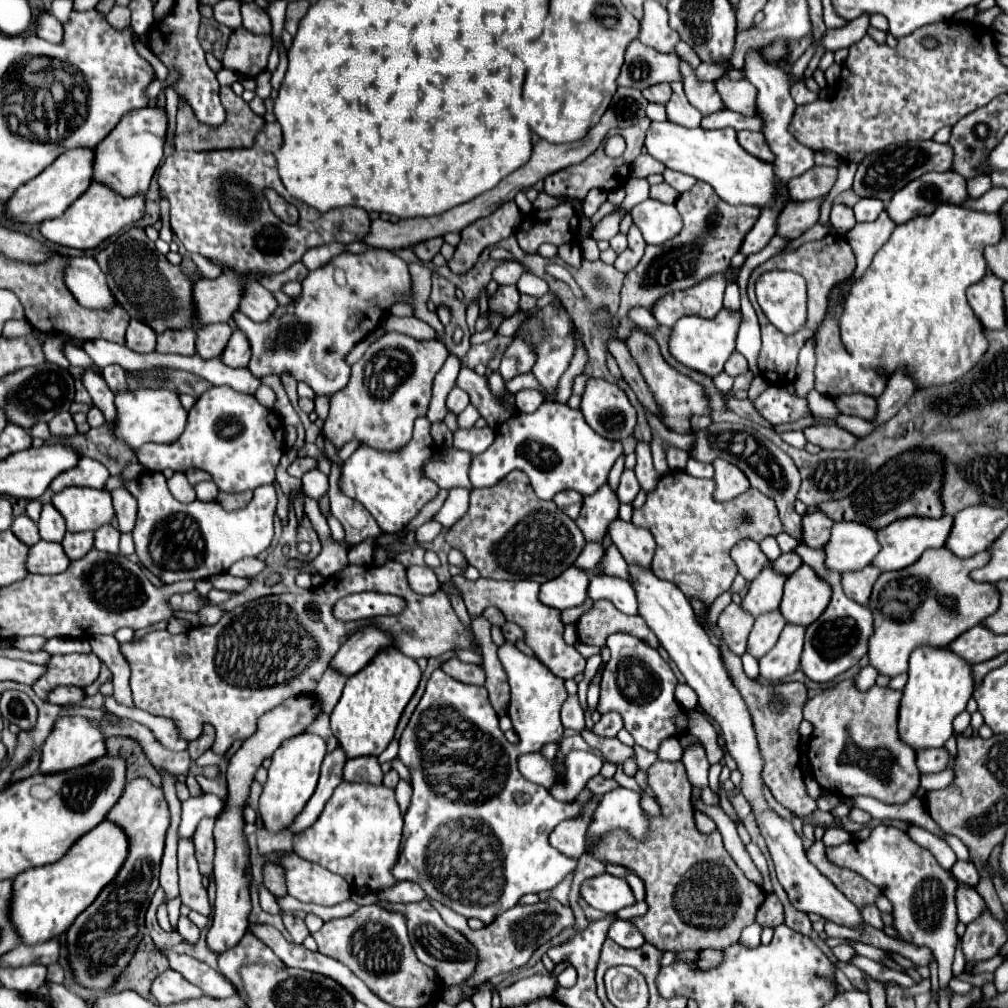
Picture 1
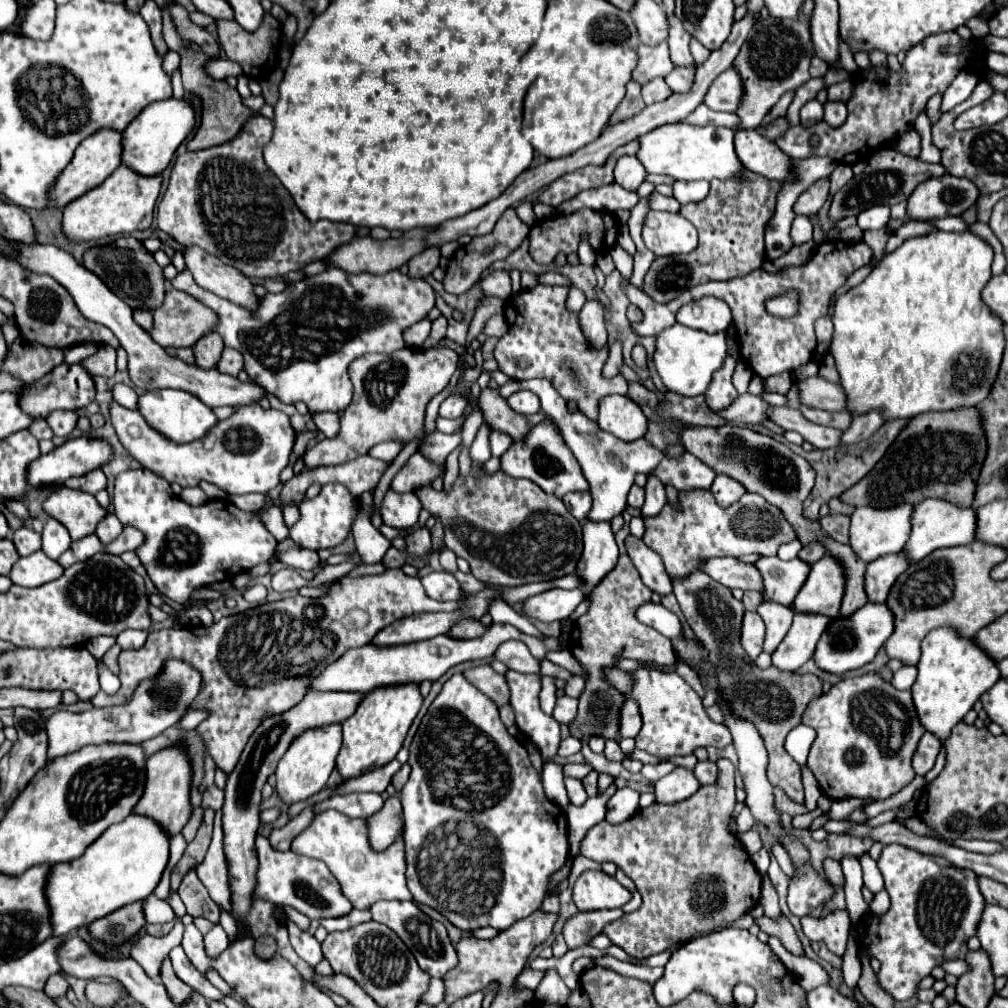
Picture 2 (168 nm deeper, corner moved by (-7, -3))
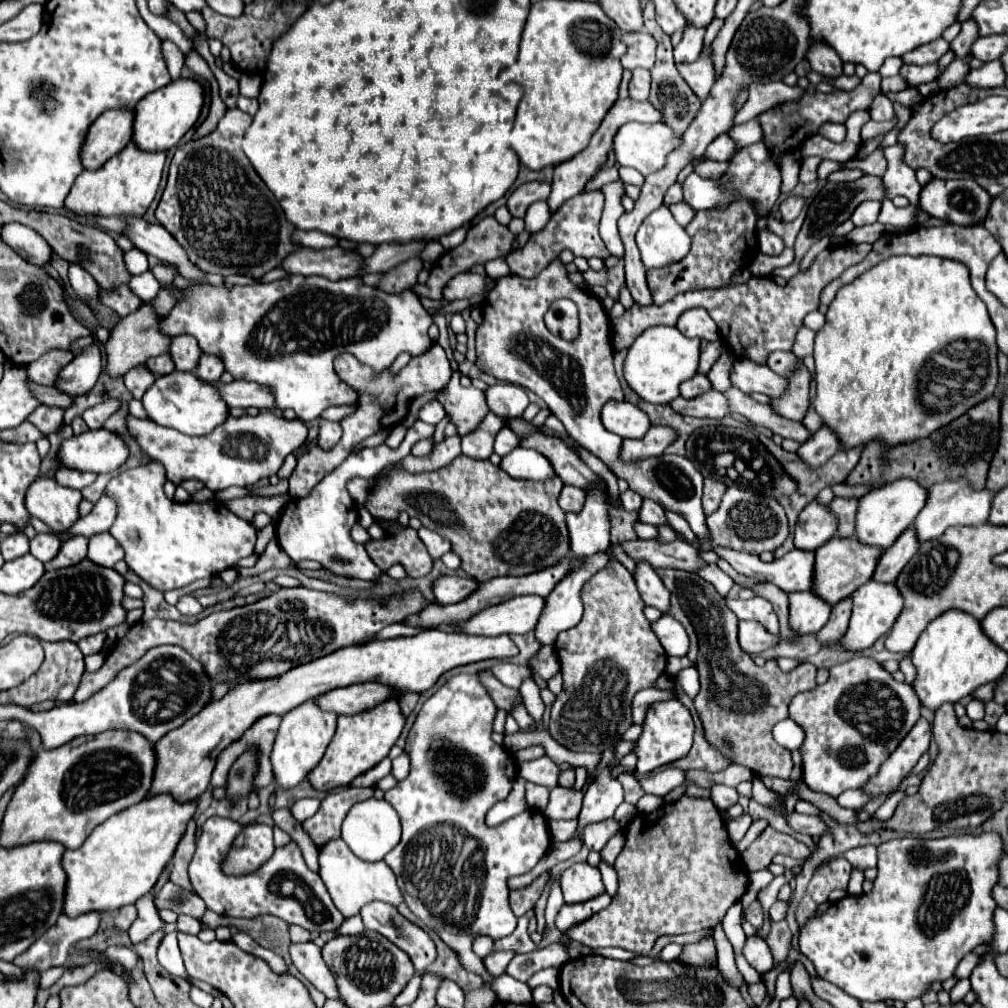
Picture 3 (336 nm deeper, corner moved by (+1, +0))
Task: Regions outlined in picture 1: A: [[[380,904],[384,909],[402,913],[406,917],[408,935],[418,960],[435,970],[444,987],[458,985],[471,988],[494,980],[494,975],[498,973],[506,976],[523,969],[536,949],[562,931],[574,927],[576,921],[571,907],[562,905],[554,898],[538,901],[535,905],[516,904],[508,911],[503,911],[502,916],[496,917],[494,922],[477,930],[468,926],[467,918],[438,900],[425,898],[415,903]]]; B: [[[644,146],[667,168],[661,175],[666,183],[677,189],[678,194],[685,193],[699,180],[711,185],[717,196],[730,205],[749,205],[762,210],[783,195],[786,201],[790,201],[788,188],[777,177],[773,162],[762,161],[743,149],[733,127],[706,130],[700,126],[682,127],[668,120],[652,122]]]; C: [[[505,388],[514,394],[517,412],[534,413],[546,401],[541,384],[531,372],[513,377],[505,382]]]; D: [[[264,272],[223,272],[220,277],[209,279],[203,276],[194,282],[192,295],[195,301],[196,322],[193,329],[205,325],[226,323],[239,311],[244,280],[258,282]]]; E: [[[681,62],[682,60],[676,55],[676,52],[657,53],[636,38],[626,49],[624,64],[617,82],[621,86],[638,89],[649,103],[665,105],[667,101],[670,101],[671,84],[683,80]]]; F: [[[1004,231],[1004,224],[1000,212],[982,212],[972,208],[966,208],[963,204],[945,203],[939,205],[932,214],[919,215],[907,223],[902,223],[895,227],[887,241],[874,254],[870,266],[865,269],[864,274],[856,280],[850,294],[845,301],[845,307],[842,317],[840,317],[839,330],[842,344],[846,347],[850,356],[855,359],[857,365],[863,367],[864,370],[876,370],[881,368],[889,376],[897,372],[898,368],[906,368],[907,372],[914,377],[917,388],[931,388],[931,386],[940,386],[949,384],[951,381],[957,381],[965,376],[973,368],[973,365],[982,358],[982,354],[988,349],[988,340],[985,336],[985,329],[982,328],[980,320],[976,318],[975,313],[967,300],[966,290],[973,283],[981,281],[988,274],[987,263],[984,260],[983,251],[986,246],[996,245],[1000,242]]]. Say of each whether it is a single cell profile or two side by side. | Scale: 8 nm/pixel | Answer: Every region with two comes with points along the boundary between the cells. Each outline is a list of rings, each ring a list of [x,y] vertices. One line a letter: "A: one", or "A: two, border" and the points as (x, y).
A: two, border (431, 900), (431, 906), (441, 918), (457, 929), (477, 950), (477, 966), (464, 985)
B: two, border (667, 168), (687, 173), (696, 180)
C: two, border (541, 391), (536, 388), (524, 388), (514, 394)
D: one
E: two, border (670, 84), (668, 82), (660, 82), (640, 91)
F: one

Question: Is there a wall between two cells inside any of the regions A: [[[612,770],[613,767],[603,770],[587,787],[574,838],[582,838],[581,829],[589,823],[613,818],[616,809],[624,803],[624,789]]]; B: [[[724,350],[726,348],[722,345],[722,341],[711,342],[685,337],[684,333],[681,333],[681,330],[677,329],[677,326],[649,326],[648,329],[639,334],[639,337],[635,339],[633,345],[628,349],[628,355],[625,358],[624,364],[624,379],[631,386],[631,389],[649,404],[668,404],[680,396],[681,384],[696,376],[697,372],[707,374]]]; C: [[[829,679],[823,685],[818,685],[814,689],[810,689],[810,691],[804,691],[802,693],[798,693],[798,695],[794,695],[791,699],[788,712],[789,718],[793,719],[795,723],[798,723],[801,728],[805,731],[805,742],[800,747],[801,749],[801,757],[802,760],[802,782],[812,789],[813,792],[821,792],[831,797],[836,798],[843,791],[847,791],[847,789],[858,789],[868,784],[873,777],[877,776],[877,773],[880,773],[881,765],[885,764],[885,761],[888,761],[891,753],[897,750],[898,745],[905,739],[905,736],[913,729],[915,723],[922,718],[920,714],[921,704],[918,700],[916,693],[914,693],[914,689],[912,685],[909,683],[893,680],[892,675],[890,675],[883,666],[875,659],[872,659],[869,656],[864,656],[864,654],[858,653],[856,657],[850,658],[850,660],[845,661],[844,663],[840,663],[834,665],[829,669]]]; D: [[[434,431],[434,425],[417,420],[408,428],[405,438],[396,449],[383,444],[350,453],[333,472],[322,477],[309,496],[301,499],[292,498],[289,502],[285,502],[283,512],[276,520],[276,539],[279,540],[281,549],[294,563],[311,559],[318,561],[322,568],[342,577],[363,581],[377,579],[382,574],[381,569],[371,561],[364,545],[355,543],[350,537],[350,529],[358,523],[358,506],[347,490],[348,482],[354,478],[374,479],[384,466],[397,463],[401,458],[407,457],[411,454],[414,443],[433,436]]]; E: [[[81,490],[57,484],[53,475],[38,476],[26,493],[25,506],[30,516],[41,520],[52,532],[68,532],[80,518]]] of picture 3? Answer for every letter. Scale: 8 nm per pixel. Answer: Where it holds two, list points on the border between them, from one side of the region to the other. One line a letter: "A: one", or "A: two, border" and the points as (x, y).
A: one
B: two, border (702, 340), (697, 367), (698, 371)
C: one
D: one
E: one

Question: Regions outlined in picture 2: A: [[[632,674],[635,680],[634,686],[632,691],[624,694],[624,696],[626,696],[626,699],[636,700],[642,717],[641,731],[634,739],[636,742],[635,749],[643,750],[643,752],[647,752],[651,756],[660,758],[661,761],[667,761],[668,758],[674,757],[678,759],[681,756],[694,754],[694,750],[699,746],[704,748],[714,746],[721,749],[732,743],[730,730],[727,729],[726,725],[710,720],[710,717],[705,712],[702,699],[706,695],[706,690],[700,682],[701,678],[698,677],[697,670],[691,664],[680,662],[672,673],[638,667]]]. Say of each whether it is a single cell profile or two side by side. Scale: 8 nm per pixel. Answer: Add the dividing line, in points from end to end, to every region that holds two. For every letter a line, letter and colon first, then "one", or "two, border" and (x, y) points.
A: two, border (674, 672), (688, 685), (702, 698)

